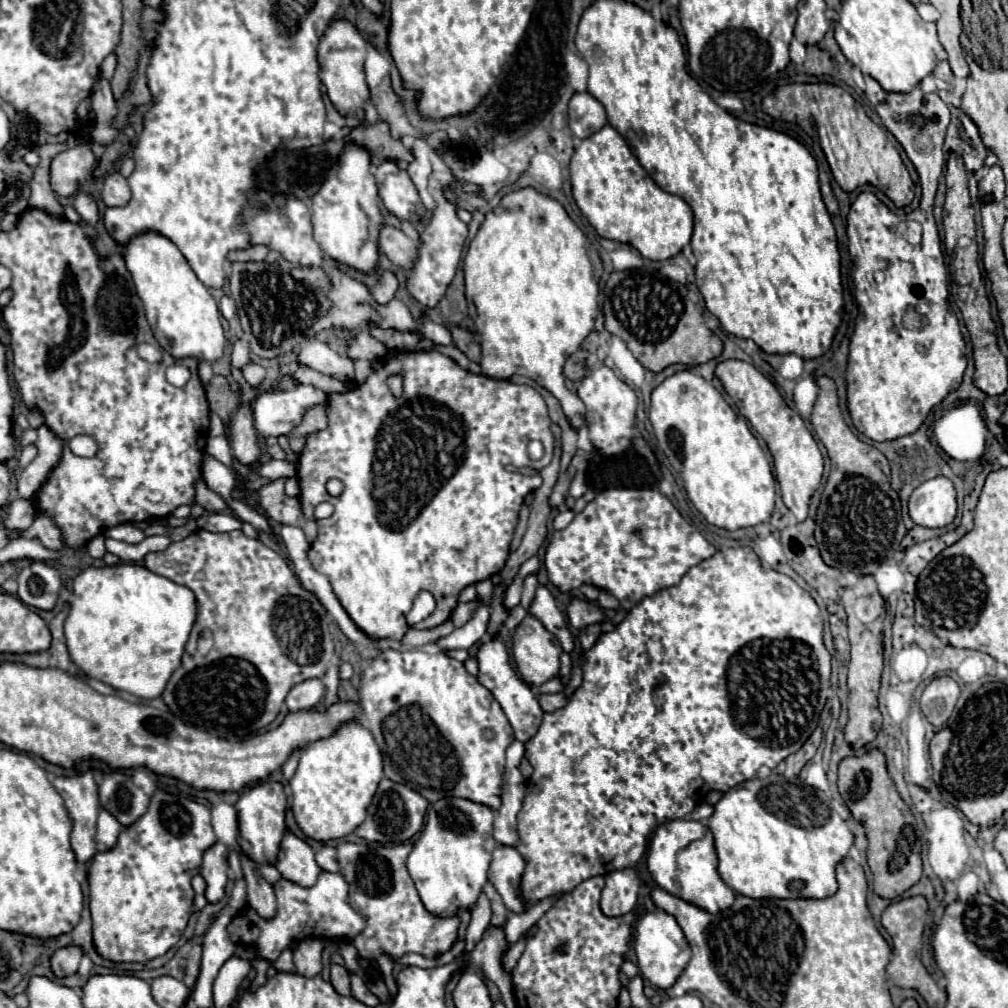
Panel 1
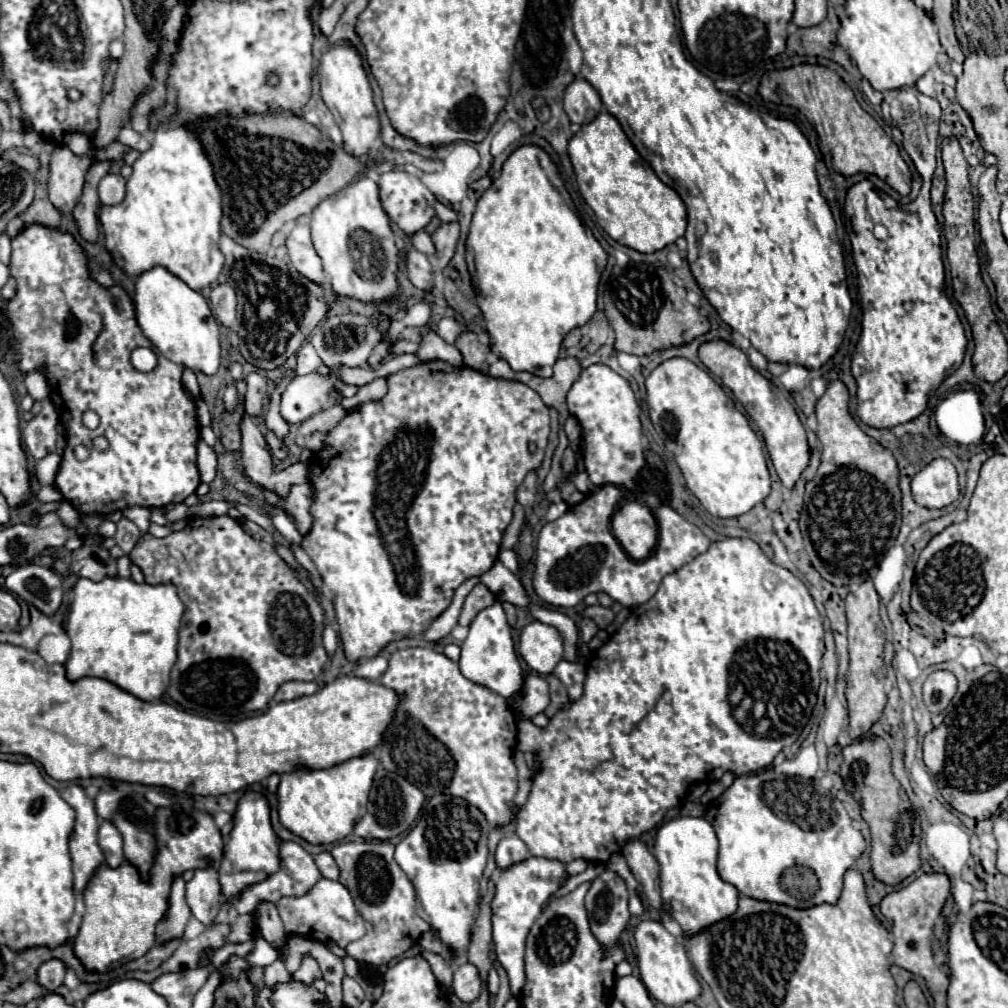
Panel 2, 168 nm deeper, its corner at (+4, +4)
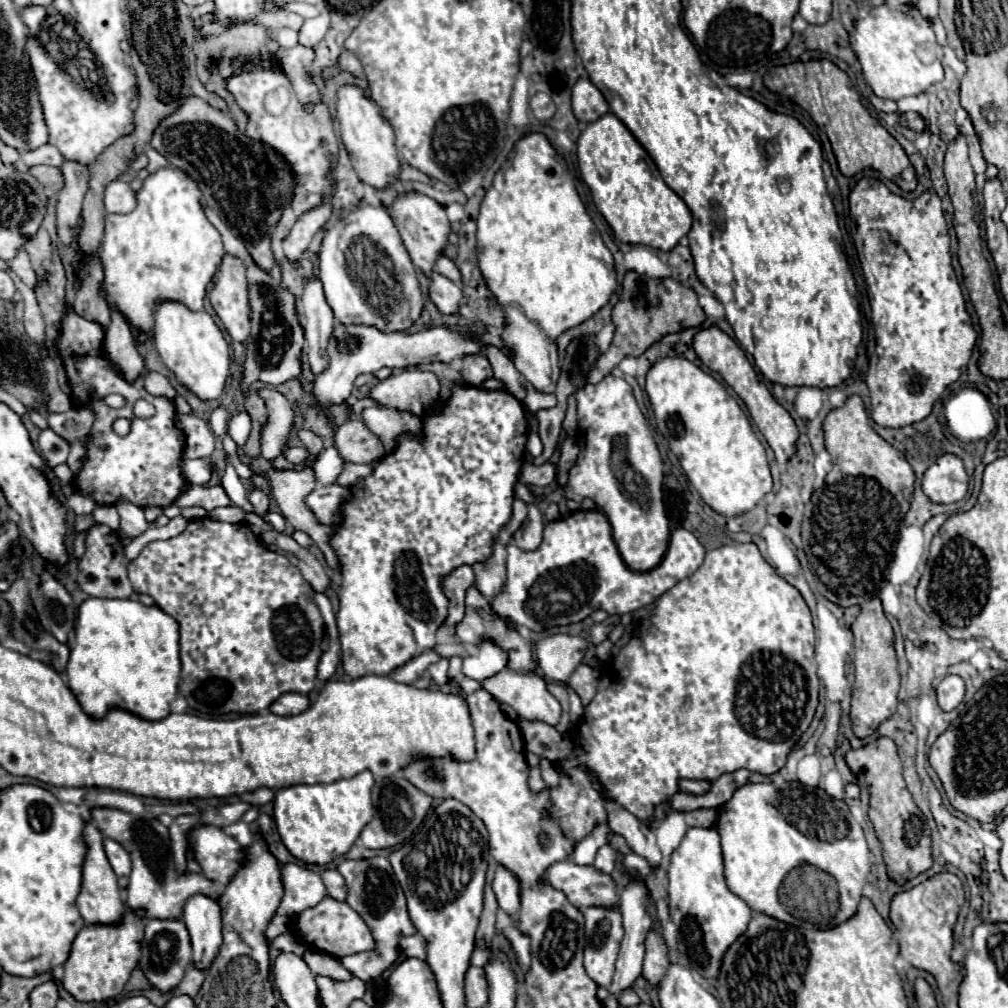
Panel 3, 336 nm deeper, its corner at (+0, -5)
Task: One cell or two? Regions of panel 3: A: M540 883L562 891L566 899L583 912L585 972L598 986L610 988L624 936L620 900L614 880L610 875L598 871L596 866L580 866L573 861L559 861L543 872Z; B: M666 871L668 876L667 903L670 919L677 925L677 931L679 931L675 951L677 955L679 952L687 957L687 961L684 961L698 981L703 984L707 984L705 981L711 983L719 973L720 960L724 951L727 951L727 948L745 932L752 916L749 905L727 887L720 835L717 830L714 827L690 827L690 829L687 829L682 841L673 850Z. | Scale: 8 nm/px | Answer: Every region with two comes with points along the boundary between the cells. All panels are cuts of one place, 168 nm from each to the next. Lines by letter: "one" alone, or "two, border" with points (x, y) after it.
A: two, border (618, 905), (591, 905), (583, 906), (581, 909)
B: one

